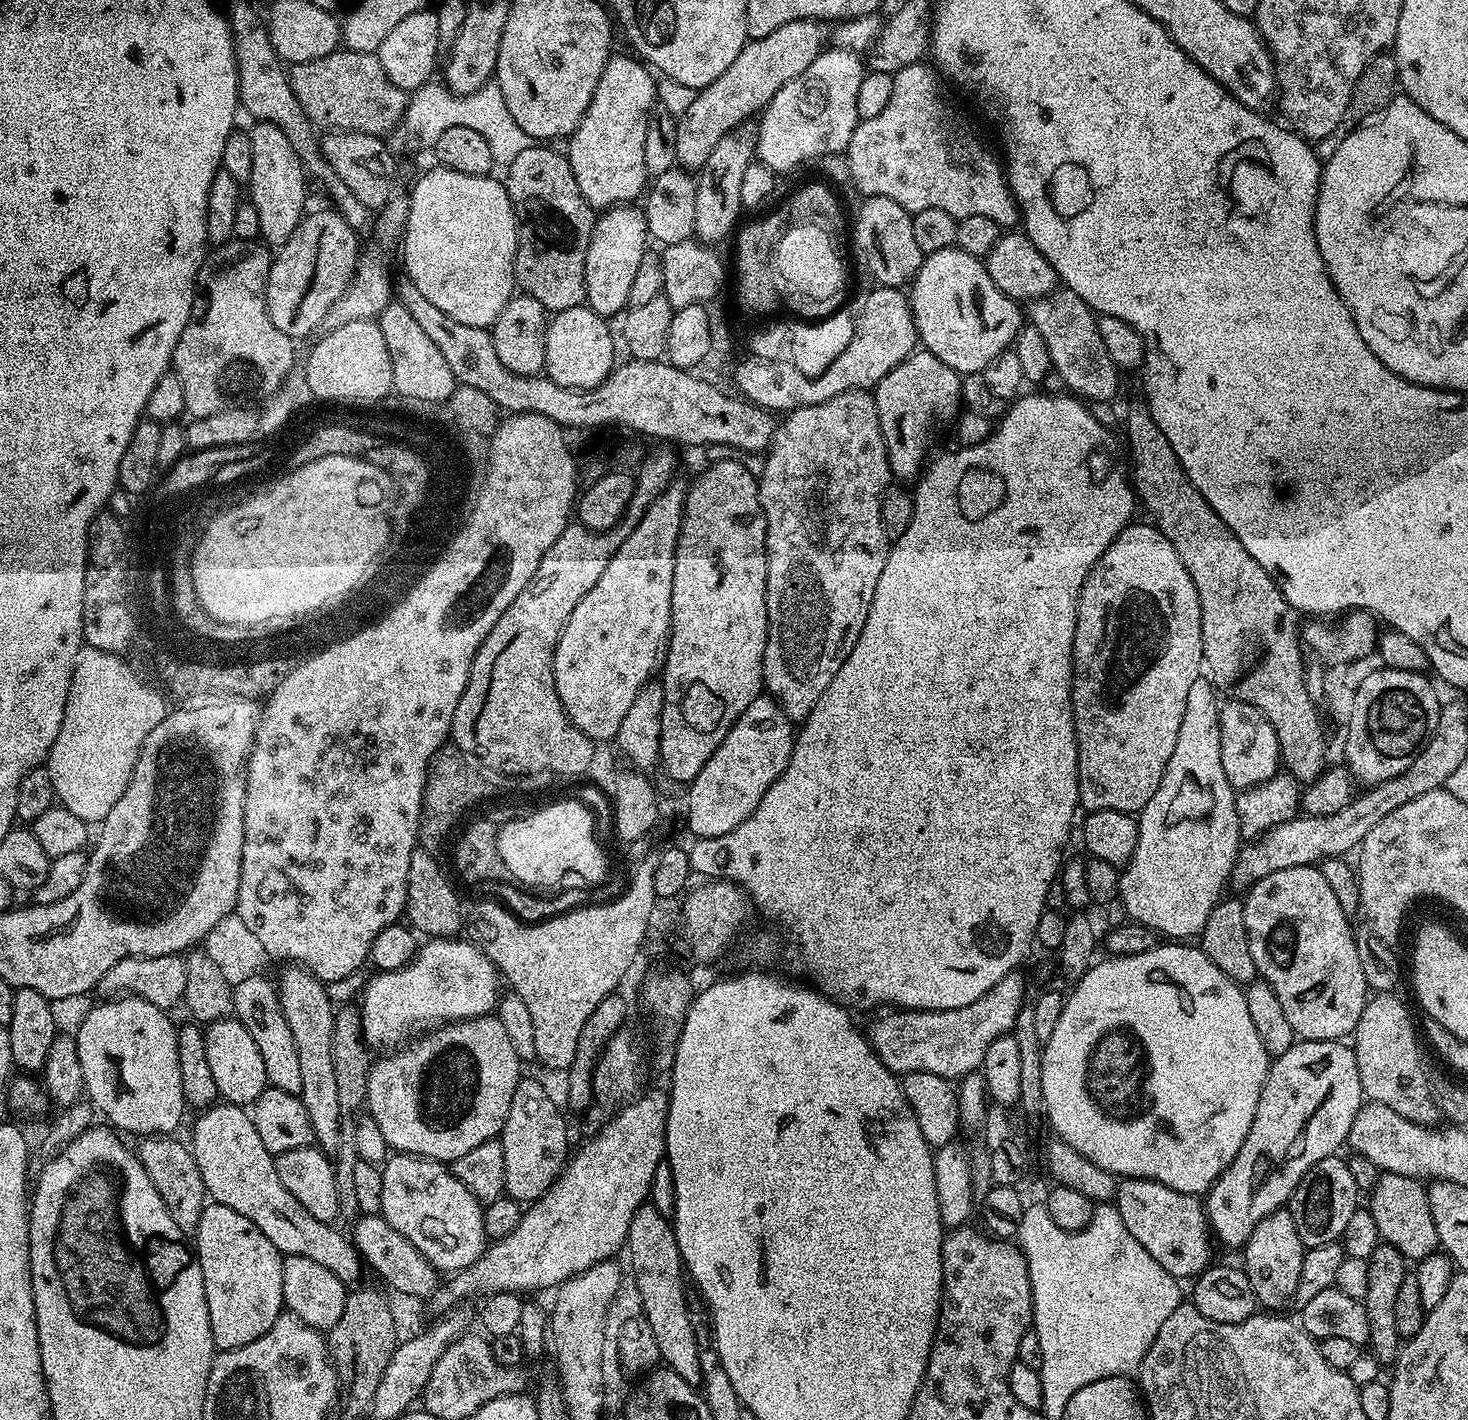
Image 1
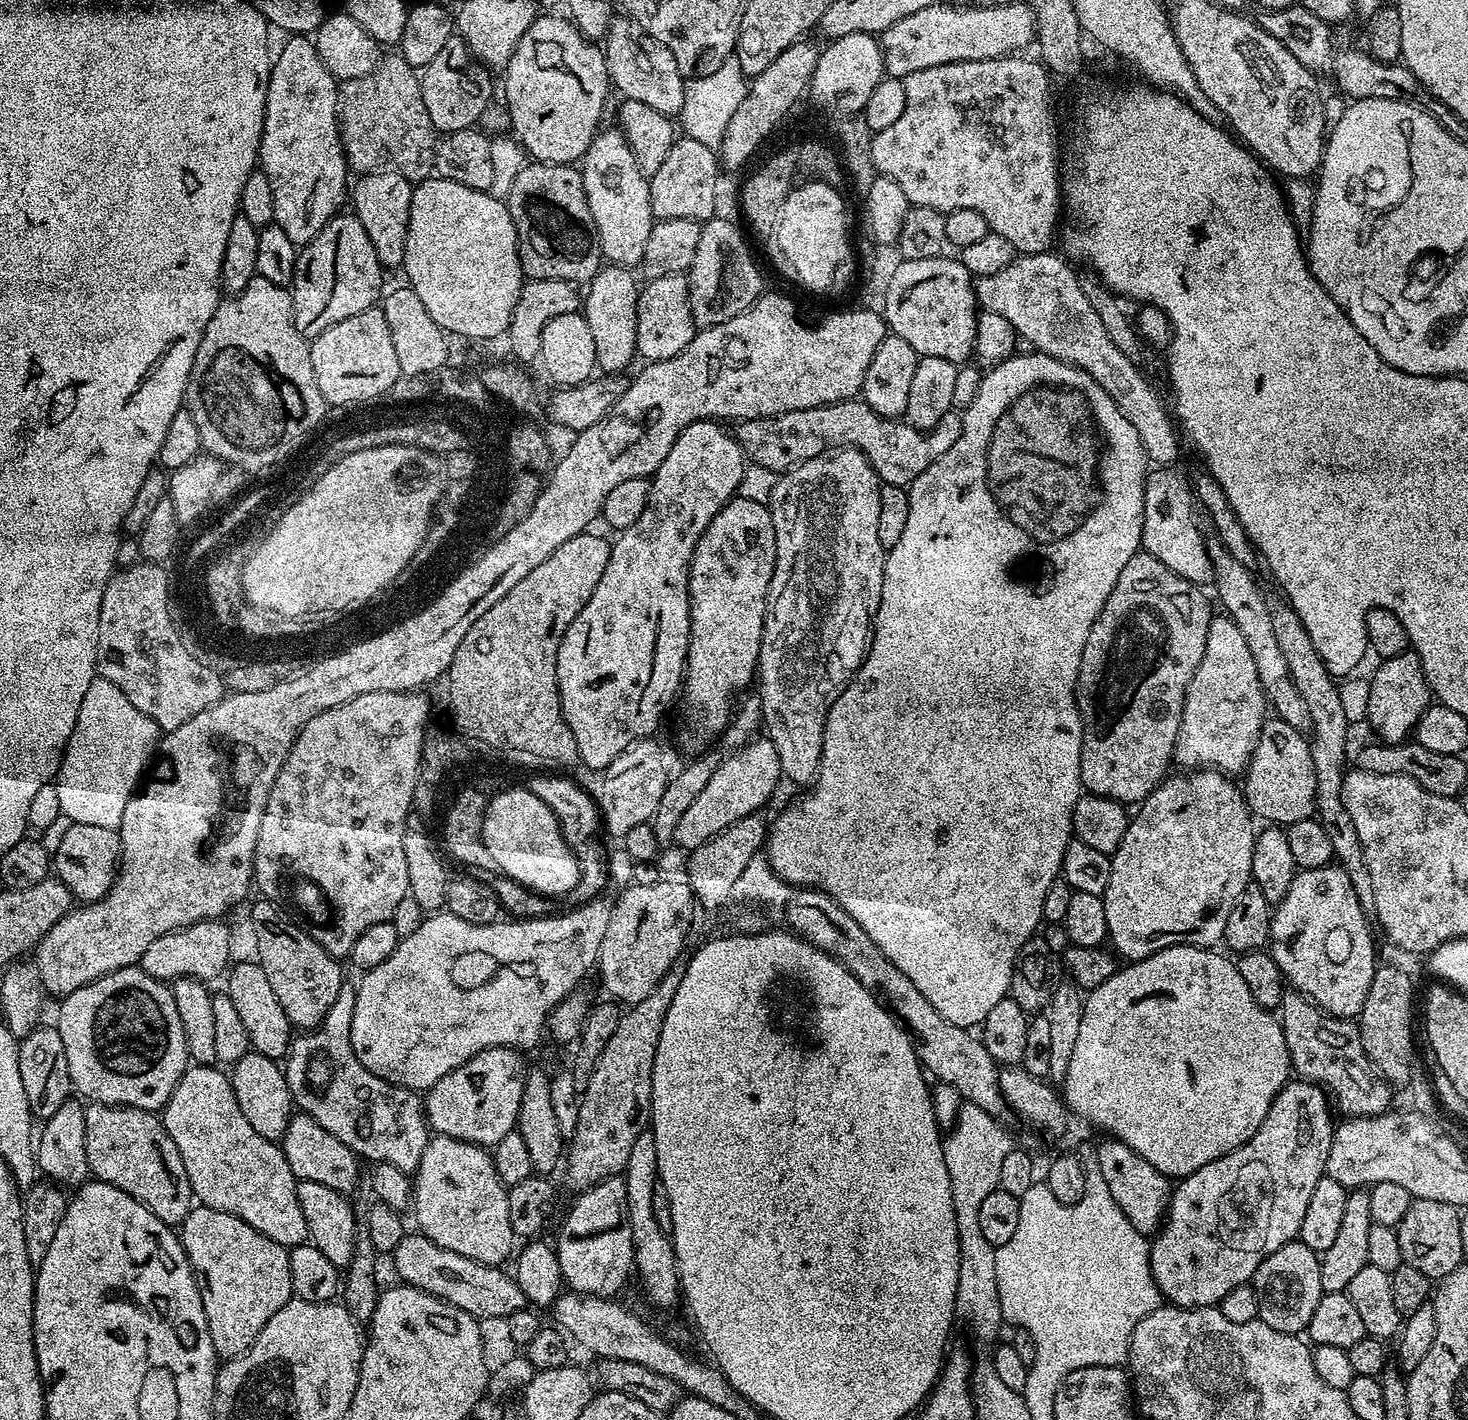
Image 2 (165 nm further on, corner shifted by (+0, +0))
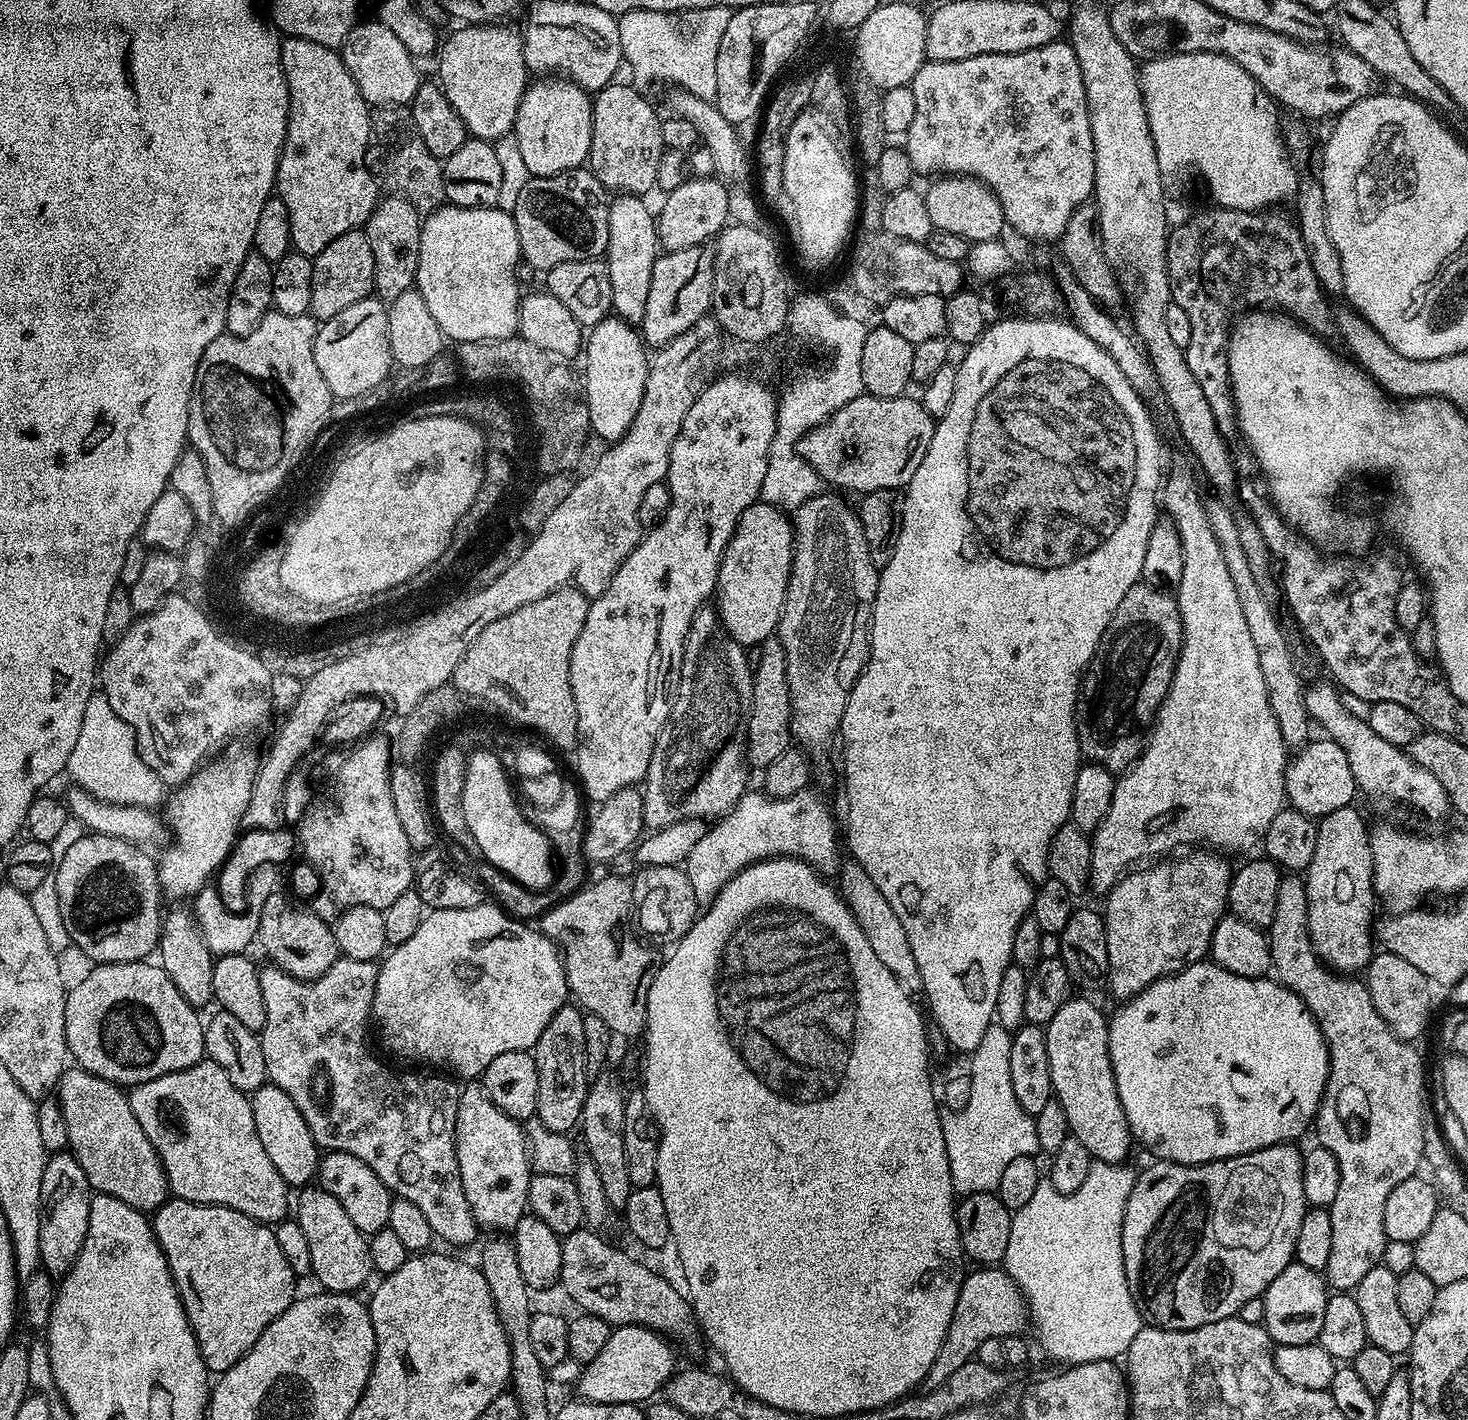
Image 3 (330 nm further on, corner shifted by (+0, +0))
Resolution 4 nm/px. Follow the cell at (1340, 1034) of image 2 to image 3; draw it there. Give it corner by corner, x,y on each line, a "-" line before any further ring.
1284,878
1281,879
1278,886
1278,906
1274,909
1274,922
1268,936
1268,945
1270,945
1270,954
1272,955
1272,968
1280,983
1284,984
1294,994
1298,994
1298,998
1302,998
1302,1002
1310,1010
1310,1014
1318,1022
1318,1026
1322,1030
1324,1040
1328,1043
1328,1081
1324,1087
1324,1096
1320,1100
1320,1105
1316,1111
1316,1119
1314,1121
1314,1132
1316,1128
1316,1136
1319,1147
1330,1150
1330,1154
1334,1154
1334,1158
1338,1162
1338,1194
1334,1194
1334,1202
1328,1208
1330,1214
1330,1231
1333,1236
1330,1237
1330,1262
1322,1270
1326,1277
1327,1283
1336,1290
1355,1290
1358,1282
1362,1282
1362,1277
1369,1270
1374,1270
1374,1266
1381,1263
1384,1258
1384,1247
1388,1245
1389,1238
1384,1229
1382,1222
1382,1213
1386,1210
1386,1198
1390,1198
1391,1191
1394,1186
1398,1186
1398,1182
1406,1182
1410,1177
1417,1175
1422,1168
1423,1154
1423,1118
1426,1115
1424,1109
1424,1060
1420,1057
1420,1052
1415,1047
1415,1043
1399,1040
1390,1030
1390,1026
1386,1026
1386,1022
1382,1022
1382,1018
1378,1014
1378,1010
1374,1010
1374,1002
1370,1002
1370,990
1367,983
1363,979
1353,978
1348,974
1341,974
1328,967
1316,953
1316,947
1312,944
1312,939
1308,933
1308,895
1304,889
1304,881
1300,878

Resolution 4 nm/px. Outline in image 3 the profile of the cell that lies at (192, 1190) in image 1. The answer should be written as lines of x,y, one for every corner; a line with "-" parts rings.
72,1066
60,1076
58,1099
62,1106
62,1115
66,1118
66,1130
70,1134
68,1148
82,1170
86,1170
86,1178
93,1190
102,1196
118,1198
131,1208
137,1208
139,1212
155,1213
169,1197
168,1179
160,1156
154,1150
150,1138
146,1138
146,1130
138,1126
138,1118
134,1118
134,1110
130,1110
128,1092
111,1080
103,1080
87,1072
85,1068

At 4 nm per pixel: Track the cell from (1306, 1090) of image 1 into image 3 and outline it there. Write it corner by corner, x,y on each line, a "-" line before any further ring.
1292,1142
1283,1144
1275,1144
1269,1148
1263,1148
1257,1152
1251,1152
1245,1156
1235,1156
1229,1160
1215,1160
1209,1164
1175,1164
1173,1160
1156,1160
1152,1162
1149,1168
1140,1168
1136,1181
1134,1182
1134,1190
1130,1190
1130,1198
1126,1202
1126,1210
1122,1218
1122,1258
1124,1259
1124,1269
1126,1270
1126,1282
1132,1291
1132,1297
1136,1299
1136,1305
1146,1313
1153,1325
1157,1328
1165,1328
1166,1330
1194,1330
1198,1326
1206,1326
1210,1322
1218,1322
1225,1320
1231,1316
1240,1313
1242,1306
1246,1306
1246,1302
1250,1302
1250,1298
1261,1298
1265,1290
1270,1286
1270,1282
1274,1282
1274,1278
1278,1278
1278,1274
1282,1274
1282,1270
1286,1270
1288,1264
1293,1263
1296,1255
1296,1239
1298,1238
1298,1230
1302,1227
1302,1218
1306,1211
1306,1201
1304,1191
1302,1190
1302,1168
1304,1166
1304,1158
1301,1149
1296,1149
1297,1145

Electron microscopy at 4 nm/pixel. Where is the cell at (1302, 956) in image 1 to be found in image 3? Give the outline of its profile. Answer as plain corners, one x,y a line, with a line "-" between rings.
1349,806
1326,814
1317,823
1318,846
1314,846
1314,858
1303,877
1304,889
1308,895
1308,933
1320,959
1329,968
1341,974
1356,974
1367,969
1368,961
1374,955
1374,919
1372,911
1378,908
1376,887
1372,885
1372,846
1369,825
1364,825
1364,816

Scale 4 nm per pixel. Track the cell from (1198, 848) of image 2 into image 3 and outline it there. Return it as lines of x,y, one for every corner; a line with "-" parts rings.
1219,851
1189,852
1192,853
1181,860
1165,859
1163,862
1153,863
1149,872
1129,871
1107,893
1105,900
1108,901
1102,907
1108,951
1106,988
1117,996
1117,1001
1130,1000
1148,984
1162,979
1163,976
1171,976
1173,972
1181,972
1187,964
1201,963
1209,955
1214,930
1220,919
1226,915
1228,883
1232,880
1234,868
1224,861
1227,859

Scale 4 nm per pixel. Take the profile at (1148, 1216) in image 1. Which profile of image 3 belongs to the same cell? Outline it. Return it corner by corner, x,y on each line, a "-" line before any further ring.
1069,998
1044,1028
1052,1095
1066,1110
1070,1135
1086,1146
1093,1160
1120,1162
1134,1148
1134,1141
1126,1122
1126,1110
1122,1110
1118,1098
1108,1053
1109,1017
1103,1016
1090,1001
1076,999

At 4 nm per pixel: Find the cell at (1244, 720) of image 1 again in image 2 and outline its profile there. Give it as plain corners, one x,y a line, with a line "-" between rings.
1279,718
1265,719
1242,780
1244,799
1253,817
1276,826
1309,819
1316,812
1316,782
1309,741

